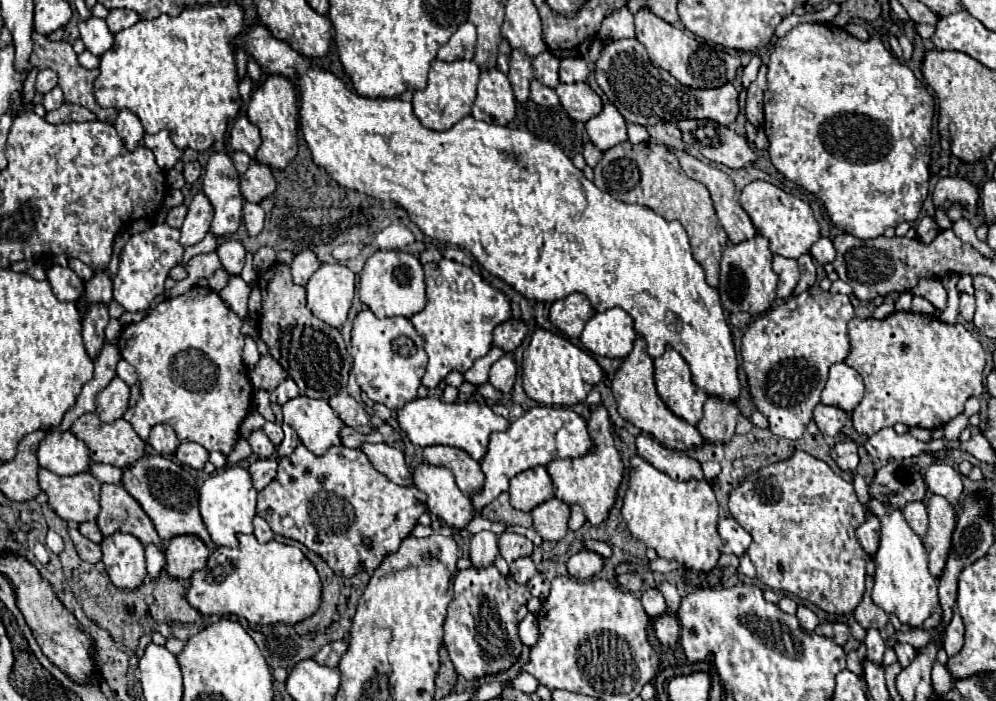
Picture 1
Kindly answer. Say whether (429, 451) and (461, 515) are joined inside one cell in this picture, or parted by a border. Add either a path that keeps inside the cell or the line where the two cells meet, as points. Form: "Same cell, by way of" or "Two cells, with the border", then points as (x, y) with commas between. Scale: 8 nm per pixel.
Two cells, with the border (423, 461), (426, 461), (428, 464), (449, 468), (454, 475), (458, 488), (464, 494), (469, 495)

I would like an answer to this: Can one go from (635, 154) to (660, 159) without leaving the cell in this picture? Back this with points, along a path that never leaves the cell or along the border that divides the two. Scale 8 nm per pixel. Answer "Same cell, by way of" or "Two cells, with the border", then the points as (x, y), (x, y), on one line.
Same cell, by way of (652, 162)

